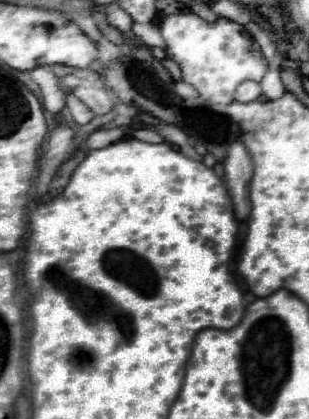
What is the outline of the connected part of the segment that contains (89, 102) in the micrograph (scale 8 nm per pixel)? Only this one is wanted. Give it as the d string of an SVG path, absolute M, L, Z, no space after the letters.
M78 86L74 90L74 96L80 98L94 114L108 114L114 106L116 100L106 88L94 88L94 86Z

